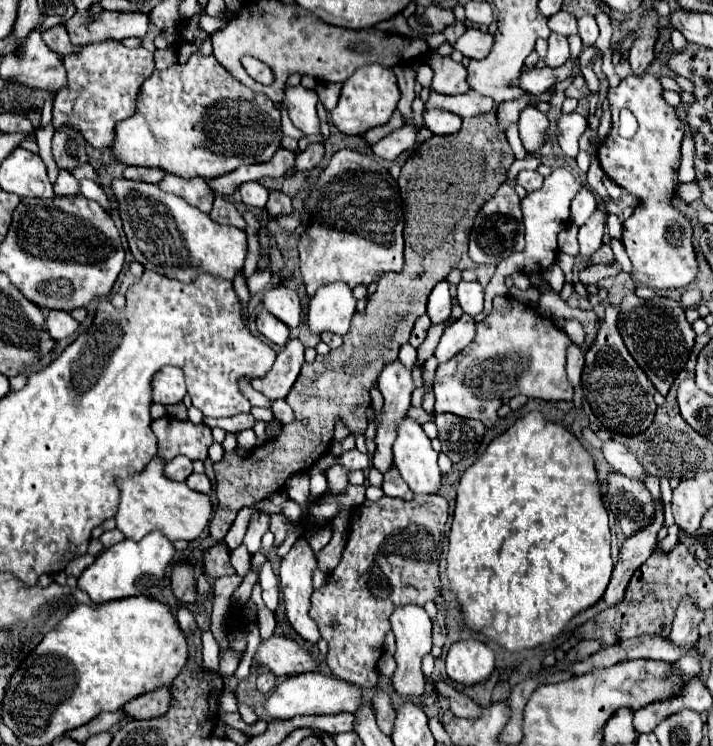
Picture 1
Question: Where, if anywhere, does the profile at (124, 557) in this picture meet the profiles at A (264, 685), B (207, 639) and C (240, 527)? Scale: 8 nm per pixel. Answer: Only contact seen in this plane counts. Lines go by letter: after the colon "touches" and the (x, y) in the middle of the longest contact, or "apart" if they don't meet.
A: apart
B: apart
C: apart

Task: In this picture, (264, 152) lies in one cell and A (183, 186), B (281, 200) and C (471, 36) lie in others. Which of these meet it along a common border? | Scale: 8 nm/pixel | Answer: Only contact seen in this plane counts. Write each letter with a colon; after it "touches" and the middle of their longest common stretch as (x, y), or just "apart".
A: touches (186, 177)
B: apart
C: apart

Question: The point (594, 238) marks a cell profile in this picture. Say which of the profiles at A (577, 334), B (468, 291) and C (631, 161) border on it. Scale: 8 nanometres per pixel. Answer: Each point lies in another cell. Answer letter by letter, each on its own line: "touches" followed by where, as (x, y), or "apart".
A: apart
B: apart
C: apart

